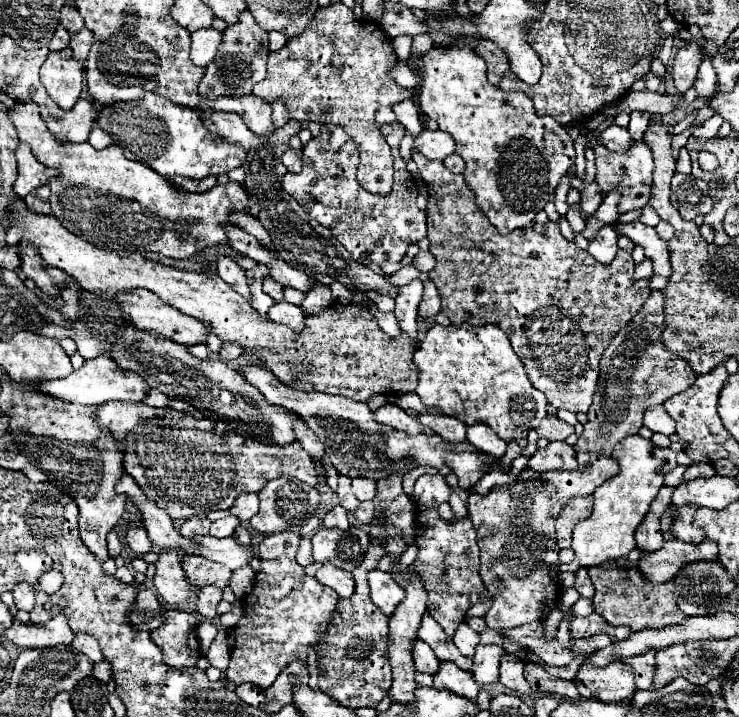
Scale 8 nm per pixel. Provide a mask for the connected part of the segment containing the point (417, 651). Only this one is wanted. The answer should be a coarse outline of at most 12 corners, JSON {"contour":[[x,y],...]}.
{"contour":[[420,639],[413,659],[417,671],[433,673],[439,659]]}

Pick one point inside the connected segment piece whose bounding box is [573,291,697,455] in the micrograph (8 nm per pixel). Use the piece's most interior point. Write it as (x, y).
(637, 370)

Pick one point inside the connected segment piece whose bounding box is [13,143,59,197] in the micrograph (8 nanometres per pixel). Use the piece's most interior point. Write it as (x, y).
(32, 174)

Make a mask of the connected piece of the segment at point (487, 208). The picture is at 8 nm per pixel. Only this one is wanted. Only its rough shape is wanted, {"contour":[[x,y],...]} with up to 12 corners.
{"contour":[[469,45],[419,59],[419,109],[465,159],[505,235],[533,223],[575,161]]}

